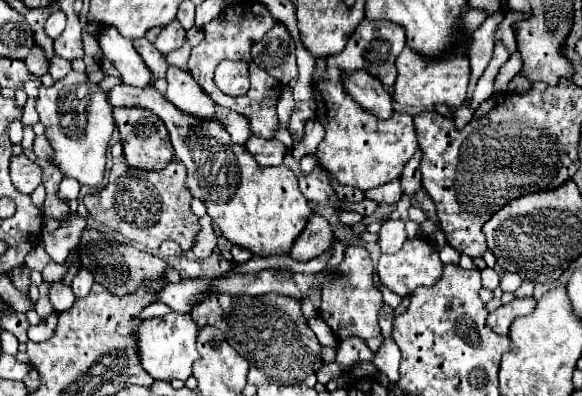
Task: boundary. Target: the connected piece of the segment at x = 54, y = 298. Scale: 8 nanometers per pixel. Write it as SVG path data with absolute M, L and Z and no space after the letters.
M61 280L61 282L55 282L55 284L49 286L49 302L53 304L53 308L55 308L57 312L65 312L65 310L69 310L71 304L75 302L75 294L73 294L73 290L67 288L67 286L63 284L63 280Z

